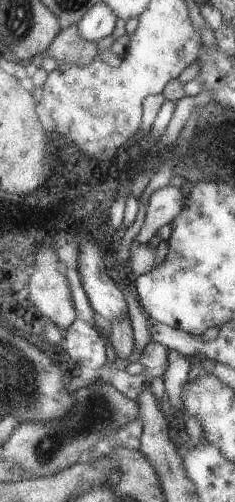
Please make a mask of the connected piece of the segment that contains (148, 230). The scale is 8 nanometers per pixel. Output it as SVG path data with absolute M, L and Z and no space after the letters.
M167 185L153 191L146 209L144 223L135 239L141 244L148 245L149 240L161 226L170 224L171 220L181 214L183 206L185 206L185 195L179 187Z

